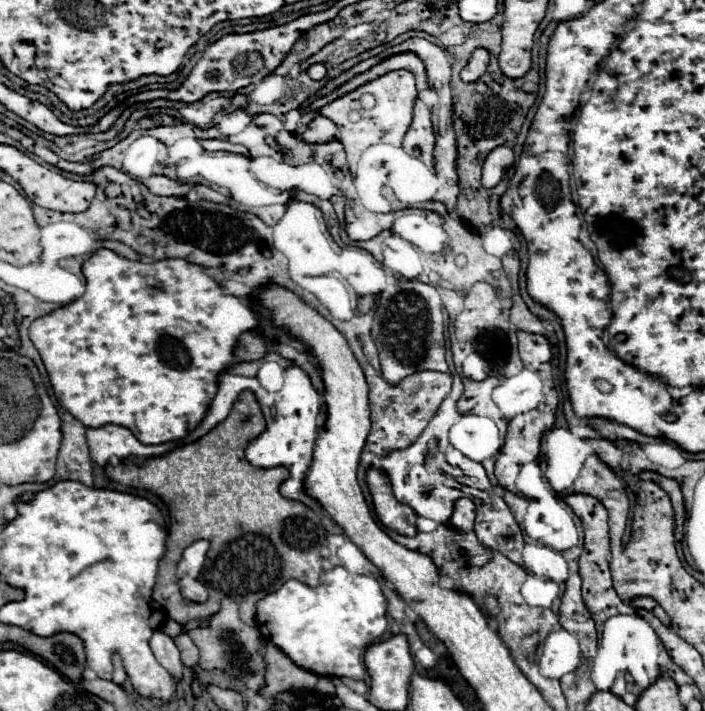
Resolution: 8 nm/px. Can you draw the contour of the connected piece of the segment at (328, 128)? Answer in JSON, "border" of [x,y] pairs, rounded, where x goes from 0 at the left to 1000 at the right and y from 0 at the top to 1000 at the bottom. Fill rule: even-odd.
{"border":[[[450,163],[435,183],[430,186],[430,197],[438,203],[455,203],[455,200],[467,200],[478,191],[478,180],[475,174],[470,174],[470,169],[464,169],[461,163]]]}

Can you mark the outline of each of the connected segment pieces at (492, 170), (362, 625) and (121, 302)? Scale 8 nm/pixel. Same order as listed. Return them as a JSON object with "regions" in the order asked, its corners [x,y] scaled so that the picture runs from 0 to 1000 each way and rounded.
{"regions":[[[[708,205],[702,211],[694,214],[688,231],[685,231],[685,262],[688,264],[699,264],[711,256],[713,245],[719,242],[719,236],[725,236],[730,228],[728,211],[719,205]]],[[[478,796],[455,807],[450,827],[424,816],[407,816],[393,833],[365,847],[367,889],[399,911],[424,940],[452,951],[495,951],[521,956],[515,914],[535,903],[549,886],[549,841],[529,810],[498,807]]],[[[143,349],[140,354],[132,354],[132,360],[126,360],[126,366],[118,368],[118,385],[123,391],[123,408],[115,419],[104,422],[101,428],[92,428],[81,436],[75,436],[67,444],[58,444],[55,450],[50,450],[41,461],[41,473],[44,481],[50,484],[50,489],[58,498],[58,506],[67,518],[75,551],[84,563],[84,568],[101,582],[106,585],[112,594],[118,594],[126,602],[138,602],[146,596],[174,596],[177,602],[186,602],[186,608],[191,608],[191,613],[197,613],[197,619],[203,619],[203,624],[231,624],[240,619],[251,619],[251,616],[262,616],[291,585],[305,551],[308,551],[308,540],[305,532],[308,526],[328,509],[336,509],[330,504],[330,489],[333,481],[339,475],[342,467],[348,464],[359,464],[365,461],[365,444],[362,439],[345,428],[339,419],[328,416],[328,414],[313,414],[311,402],[305,394],[299,394],[285,374],[268,371],[257,363],[243,363],[243,366],[226,366],[217,371],[203,371],[203,368],[189,368],[189,366],[177,366],[172,360],[166,360],[163,354]]]]}

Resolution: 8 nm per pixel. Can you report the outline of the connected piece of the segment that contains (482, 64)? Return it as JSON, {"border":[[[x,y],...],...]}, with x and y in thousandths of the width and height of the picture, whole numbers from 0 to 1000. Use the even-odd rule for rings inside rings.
{"border":[[[677,68],[665,84],[665,90],[654,98],[654,110],[660,115],[674,115],[685,107],[685,101],[691,98],[694,90],[694,73],[688,68]]]}

